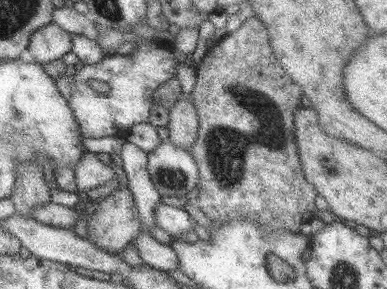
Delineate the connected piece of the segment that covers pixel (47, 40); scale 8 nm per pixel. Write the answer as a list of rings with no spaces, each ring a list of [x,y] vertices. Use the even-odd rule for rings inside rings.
[[[51,22],[33,32],[28,49],[33,55],[33,60],[43,65],[53,60],[63,59],[67,52],[71,52],[71,39],[72,33]]]

